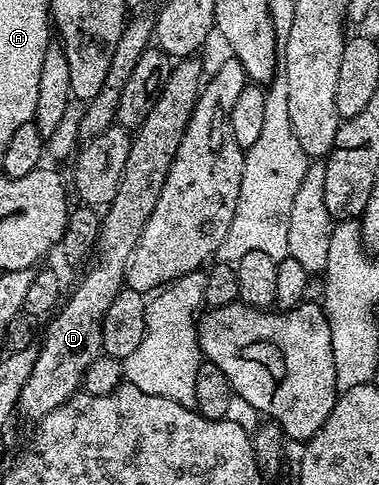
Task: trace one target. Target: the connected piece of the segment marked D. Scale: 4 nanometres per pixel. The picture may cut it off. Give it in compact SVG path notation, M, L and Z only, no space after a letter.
M180 59L173 64L170 79L166 79L166 87L162 91L162 95L158 95L158 103L154 103L150 115L146 115L140 128L135 130L130 155L126 158L126 171L122 171L122 183L118 183L118 195L114 195L114 199L111 205L107 206L100 223L100 234L94 250L96 265L89 264L87 266L89 269L85 271L84 278L73 287L69 297L67 294L63 298L62 304L55 310L51 320L47 322L49 325L45 329L43 326L37 359L33 371L30 372L29 381L22 388L18 406L19 412L24 412L32 420L32 423L39 422L41 418L50 415L50 411L54 411L59 405L66 403L71 397L75 397L77 393L81 392L85 373L94 363L94 359L98 359L102 355L104 316L106 311L110 311L110 303L114 303L120 290L125 288L126 263L130 259L134 247L140 241L142 231L158 203L158 195L162 195L162 183L166 183L170 163L174 163L174 155L178 155L178 143L182 143L182 135L190 123L190 115L194 111L196 100L200 98L202 78L205 73L203 63L196 60L200 59Z

